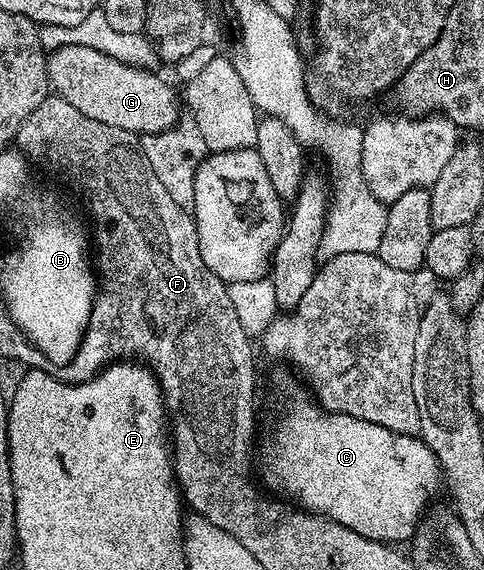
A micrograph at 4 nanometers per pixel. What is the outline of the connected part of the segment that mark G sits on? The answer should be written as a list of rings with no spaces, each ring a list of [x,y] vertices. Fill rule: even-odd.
[[[69,45],[61,47],[58,51],[52,52],[48,56],[49,60],[49,82],[52,90],[60,95],[62,99],[71,101],[71,105],[75,105],[75,109],[79,109],[79,113],[87,113],[87,117],[92,117],[94,121],[103,121],[103,125],[115,125],[119,129],[127,129],[135,132],[138,137],[142,135],[158,135],[161,131],[168,130],[169,127],[174,127],[179,122],[179,114],[177,115],[177,103],[179,107],[179,95],[172,91],[163,80],[160,79],[157,73],[152,70],[146,70],[143,67],[133,67],[131,64],[124,64],[123,61],[115,61],[115,57],[110,55],[105,56],[99,53],[99,49],[87,49],[87,45]]]

